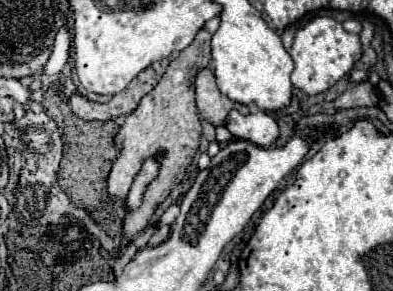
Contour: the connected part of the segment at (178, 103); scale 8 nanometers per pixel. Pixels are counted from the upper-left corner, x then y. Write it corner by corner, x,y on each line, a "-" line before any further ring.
200,29
196,39
176,59
170,61
168,69
162,75
162,79
158,81
158,85
148,95
144,95
140,99
138,107
126,117
124,125
120,127
120,131
114,137
114,145
118,147
120,157
114,161
112,171
108,175
108,193
110,193
110,197
114,197
114,199
118,197
122,201
126,199
130,183
132,183
134,175
140,171
142,161
156,155
158,149
164,149
162,171
156,177
156,181
152,181
148,185
142,207
138,211
126,213
122,245
130,243
136,235
140,235
146,229
146,225
150,223
150,219
154,215
154,209
158,207
158,203
162,203
170,195
170,191
174,187
180,185
180,181
184,179
186,167
190,165
192,157
198,151
202,125
200,125
200,115
198,115
196,101
194,101
194,77
200,69
208,67
208,63
210,63
210,37
212,37
212,33
208,33
206,29

